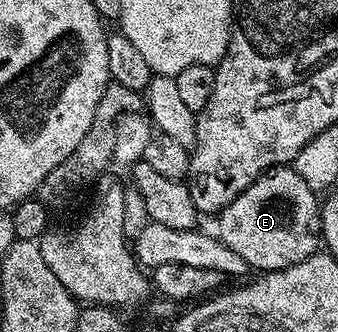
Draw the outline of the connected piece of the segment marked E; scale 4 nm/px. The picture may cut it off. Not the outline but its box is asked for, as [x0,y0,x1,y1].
[218,165,321,271]

